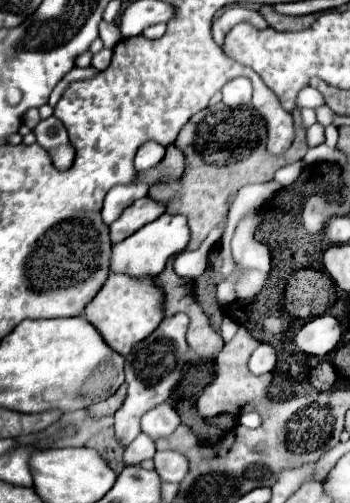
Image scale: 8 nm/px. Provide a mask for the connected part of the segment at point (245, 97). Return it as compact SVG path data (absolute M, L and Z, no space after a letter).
M236 77L222 87L222 101L226 107L248 105L252 99L252 83L246 77Z

